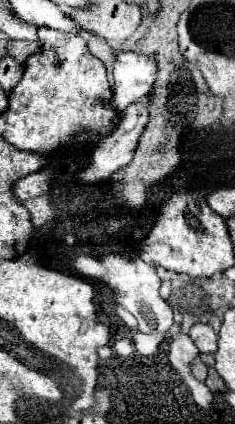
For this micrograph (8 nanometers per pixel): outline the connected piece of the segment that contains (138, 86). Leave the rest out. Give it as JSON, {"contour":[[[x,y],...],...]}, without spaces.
{"contour":[[[120,53],[114,63],[114,91],[112,97],[102,101],[106,107],[122,113],[130,103],[146,97],[154,85],[158,65],[148,55]]]}

